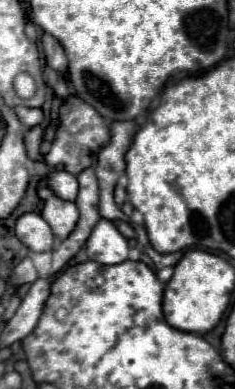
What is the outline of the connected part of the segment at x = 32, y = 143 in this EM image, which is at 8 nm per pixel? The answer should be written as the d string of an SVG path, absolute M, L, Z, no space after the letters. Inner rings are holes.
M42 127L28 129L24 135L26 141L26 151L32 161L44 161L44 155L40 153L40 143L42 143Z

